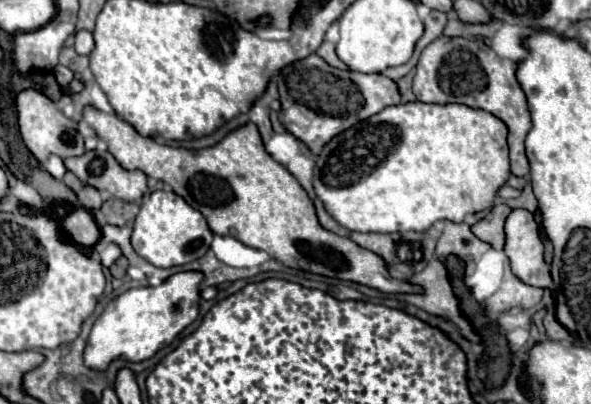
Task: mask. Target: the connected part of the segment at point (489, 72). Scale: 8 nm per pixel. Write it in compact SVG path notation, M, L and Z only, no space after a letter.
M439 37L421 53L413 79L413 93L423 103L463 103L503 119L509 127L507 141L511 149L511 173L525 177L529 175L529 163L523 141L531 129L531 119L525 93L515 79L515 69L515 61L499 57L493 49L479 45L475 39Z

